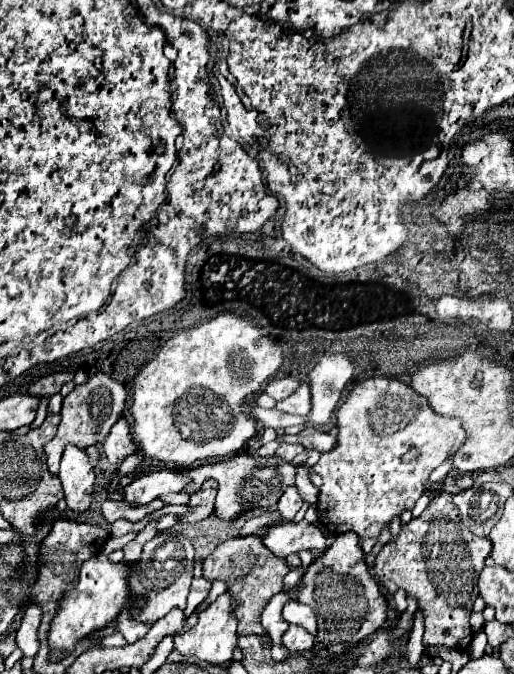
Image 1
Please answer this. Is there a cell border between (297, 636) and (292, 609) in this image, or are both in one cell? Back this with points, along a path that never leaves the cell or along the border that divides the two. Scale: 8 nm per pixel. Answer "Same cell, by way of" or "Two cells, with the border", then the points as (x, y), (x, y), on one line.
Two cells, with the border (290, 624), (300, 625), (301, 627), (304, 627), (307, 631), (309, 631), (311, 635), (316, 636)

